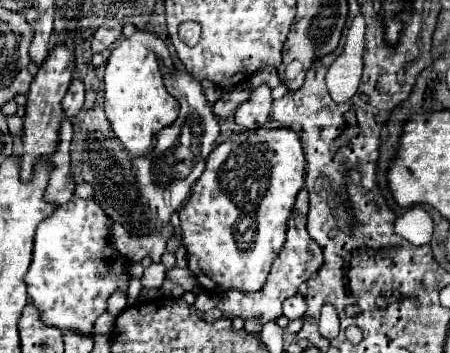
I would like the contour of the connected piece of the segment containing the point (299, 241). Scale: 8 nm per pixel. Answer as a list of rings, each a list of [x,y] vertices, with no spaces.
[[[302,189],[298,193],[296,203],[294,203],[292,217],[288,219],[288,231],[286,231],[284,247],[280,249],[278,257],[272,261],[272,269],[270,269],[270,275],[268,275],[264,289],[256,292],[230,290],[228,293],[222,293],[218,299],[218,309],[222,309],[230,317],[242,317],[244,329],[252,335],[258,335],[262,331],[264,323],[276,321],[282,315],[282,303],[288,297],[296,295],[300,285],[304,281],[308,281],[322,265],[322,251],[306,231],[306,215],[308,215],[308,191]]]

